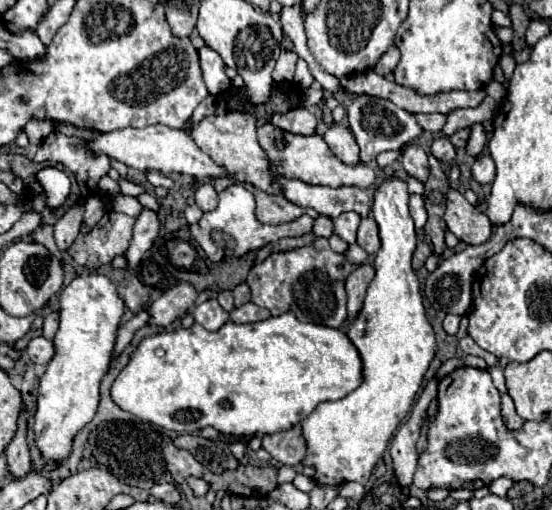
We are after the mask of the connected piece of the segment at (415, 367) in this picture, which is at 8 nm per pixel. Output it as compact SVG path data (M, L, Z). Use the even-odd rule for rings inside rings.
M394 178L382 182L374 194L372 216L380 230L380 250L374 258L376 276L368 286L360 314L348 324L348 338L358 348L364 362L364 382L336 402L318 404L302 422L302 436L306 440L302 464L316 468L312 480L318 486L368 482L392 432L414 404L428 364L436 354L434 330L426 318L420 282L410 264L416 248L416 232L408 212L408 190L404 180Z

